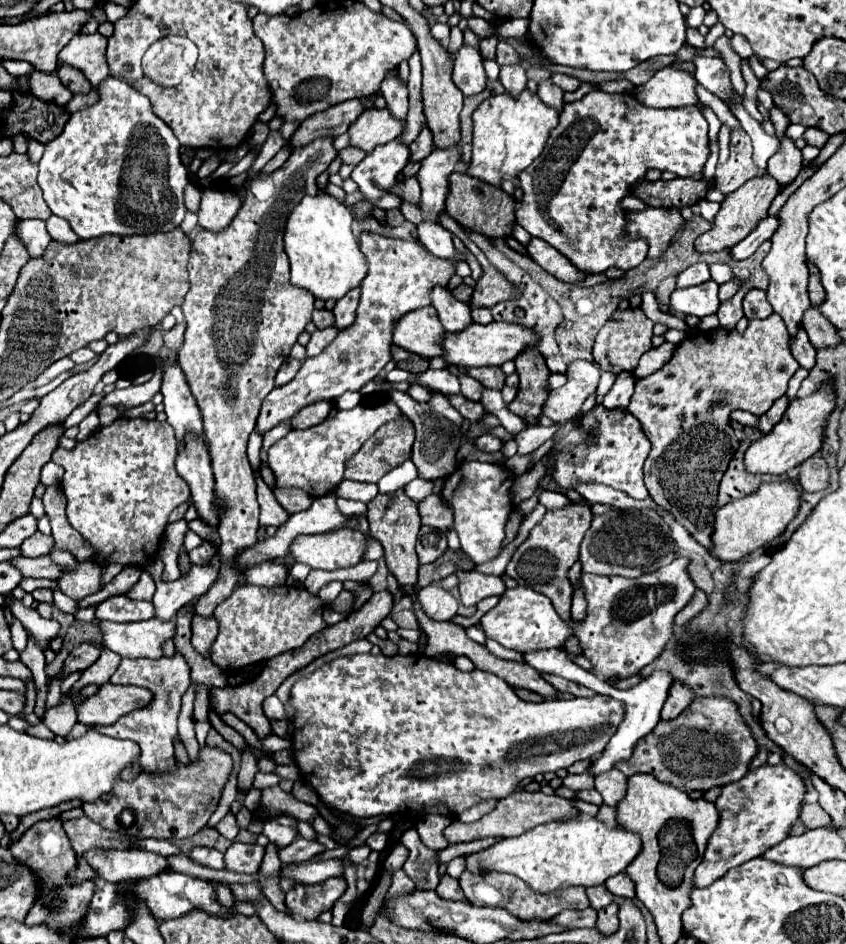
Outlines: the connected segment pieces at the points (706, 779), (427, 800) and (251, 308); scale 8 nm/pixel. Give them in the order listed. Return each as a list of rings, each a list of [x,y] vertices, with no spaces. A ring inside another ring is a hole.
[[[697,698],[675,720],[659,722],[657,728],[637,744],[637,752],[617,768],[631,776],[635,772],[653,774],[657,780],[691,790],[709,790],[741,780],[747,774],[749,760],[755,756],[757,746],[737,714],[737,706],[727,698]]]
[[[355,654],[355,656],[343,656],[335,658],[333,662],[321,666],[313,674],[297,680],[291,688],[291,704],[299,710],[297,718],[293,720],[293,750],[295,760],[301,768],[303,778],[317,790],[321,800],[343,814],[357,816],[357,818],[369,818],[369,816],[381,816],[381,814],[395,814],[395,812],[421,812],[421,814],[439,814],[439,816],[459,816],[465,810],[469,810],[475,804],[487,802],[487,800],[501,800],[515,792],[519,782],[527,776],[545,774],[545,772],[557,772],[559,768],[569,768],[573,762],[591,758],[605,748],[609,742],[609,736],[617,730],[625,716],[625,704],[609,698],[609,696],[591,696],[591,698],[571,698],[571,700],[545,700],[545,702],[525,702],[521,700],[513,688],[483,670],[473,672],[461,672],[453,664],[445,664],[439,660],[433,660],[425,654],[409,654],[409,656],[373,656],[373,654]]]
[[[333,138],[313,140],[313,144],[307,144],[305,148],[295,148],[295,152],[279,170],[275,170],[273,174],[256,175],[245,183],[245,202],[229,228],[225,228],[225,232],[213,234],[201,230],[191,246],[189,292],[185,294],[185,300],[181,304],[187,332],[177,360],[203,414],[205,438],[215,474],[215,496],[221,506],[221,524],[217,528],[221,536],[221,568],[213,586],[195,602],[195,612],[201,618],[213,616],[215,608],[233,594],[239,580],[243,578],[237,566],[239,554],[245,548],[257,544],[259,504],[255,498],[255,476],[247,460],[247,438],[255,430],[261,402],[275,388],[275,376],[283,366],[285,356],[289,358],[291,346],[297,342],[297,336],[311,322],[311,312],[315,304],[315,296],[309,290],[297,288],[289,282],[289,260],[283,252],[283,224],[285,216],[289,216],[289,208],[293,208],[293,204],[297,204],[301,196],[319,192],[315,178],[327,170],[335,156],[337,150],[333,148]]]

